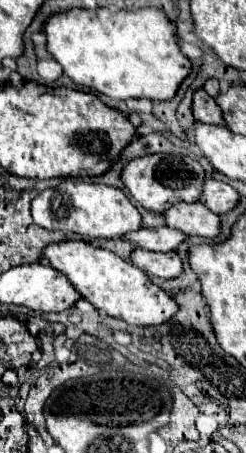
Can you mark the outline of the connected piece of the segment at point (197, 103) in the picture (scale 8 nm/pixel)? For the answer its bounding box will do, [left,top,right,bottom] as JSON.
[192,87,224,125]

